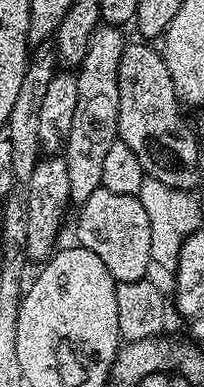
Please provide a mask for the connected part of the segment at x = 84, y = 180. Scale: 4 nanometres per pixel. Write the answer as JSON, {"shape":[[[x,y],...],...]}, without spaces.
{"shape":[[[104,24],[97,27],[91,40],[91,48],[87,48],[87,56],[83,56],[79,69],[76,71],[79,84],[79,104],[75,104],[75,120],[71,120],[71,132],[65,142],[63,157],[67,160],[67,177],[71,184],[71,203],[80,204],[102,186],[103,159],[111,149],[111,144],[118,141],[117,121],[119,120],[119,60],[125,51],[127,38],[116,26]]]}

